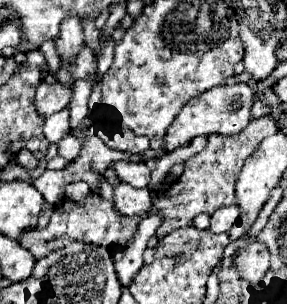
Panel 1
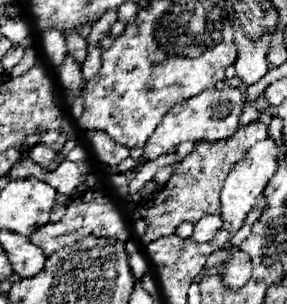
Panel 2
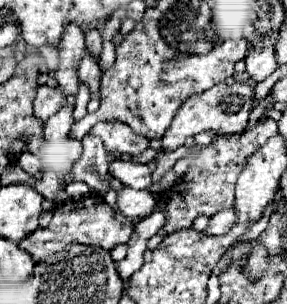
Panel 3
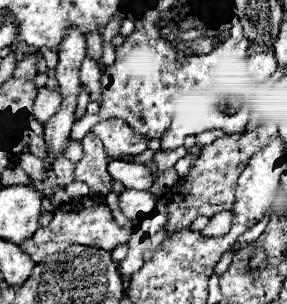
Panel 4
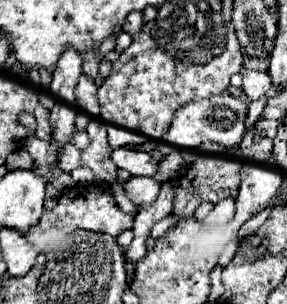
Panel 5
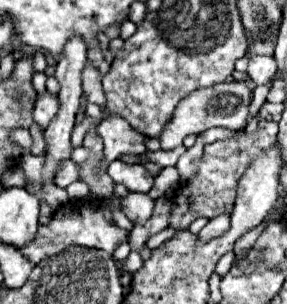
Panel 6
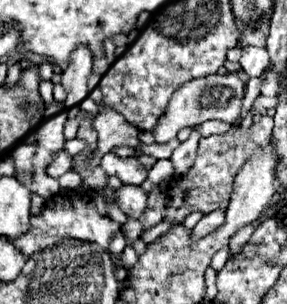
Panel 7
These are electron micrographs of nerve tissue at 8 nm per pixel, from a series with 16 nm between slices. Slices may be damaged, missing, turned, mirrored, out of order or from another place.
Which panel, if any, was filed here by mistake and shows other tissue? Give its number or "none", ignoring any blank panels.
none

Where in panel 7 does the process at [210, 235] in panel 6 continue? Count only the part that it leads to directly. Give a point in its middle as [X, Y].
[212, 221]

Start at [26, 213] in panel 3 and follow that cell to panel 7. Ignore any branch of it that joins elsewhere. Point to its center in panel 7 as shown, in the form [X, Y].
[2, 212]

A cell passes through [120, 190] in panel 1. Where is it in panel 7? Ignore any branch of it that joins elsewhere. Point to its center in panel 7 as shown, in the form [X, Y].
[132, 201]

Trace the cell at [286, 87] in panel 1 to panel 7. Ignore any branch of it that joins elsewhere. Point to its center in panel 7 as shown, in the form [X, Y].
[270, 84]

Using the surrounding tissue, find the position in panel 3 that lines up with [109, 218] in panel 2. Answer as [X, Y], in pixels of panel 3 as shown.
[89, 227]

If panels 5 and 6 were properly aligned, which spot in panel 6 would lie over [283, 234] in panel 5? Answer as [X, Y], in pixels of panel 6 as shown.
[279, 247]

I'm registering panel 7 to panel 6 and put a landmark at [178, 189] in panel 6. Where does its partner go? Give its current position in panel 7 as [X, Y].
[172, 182]

